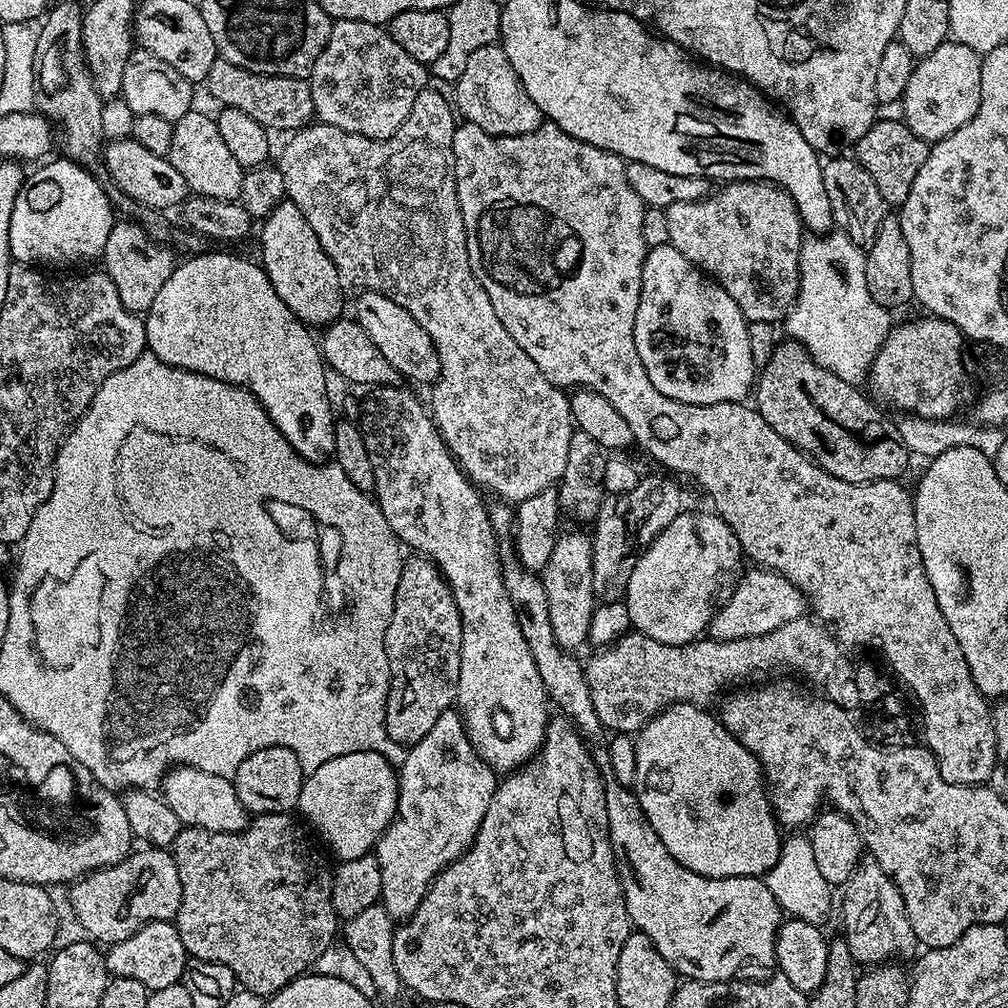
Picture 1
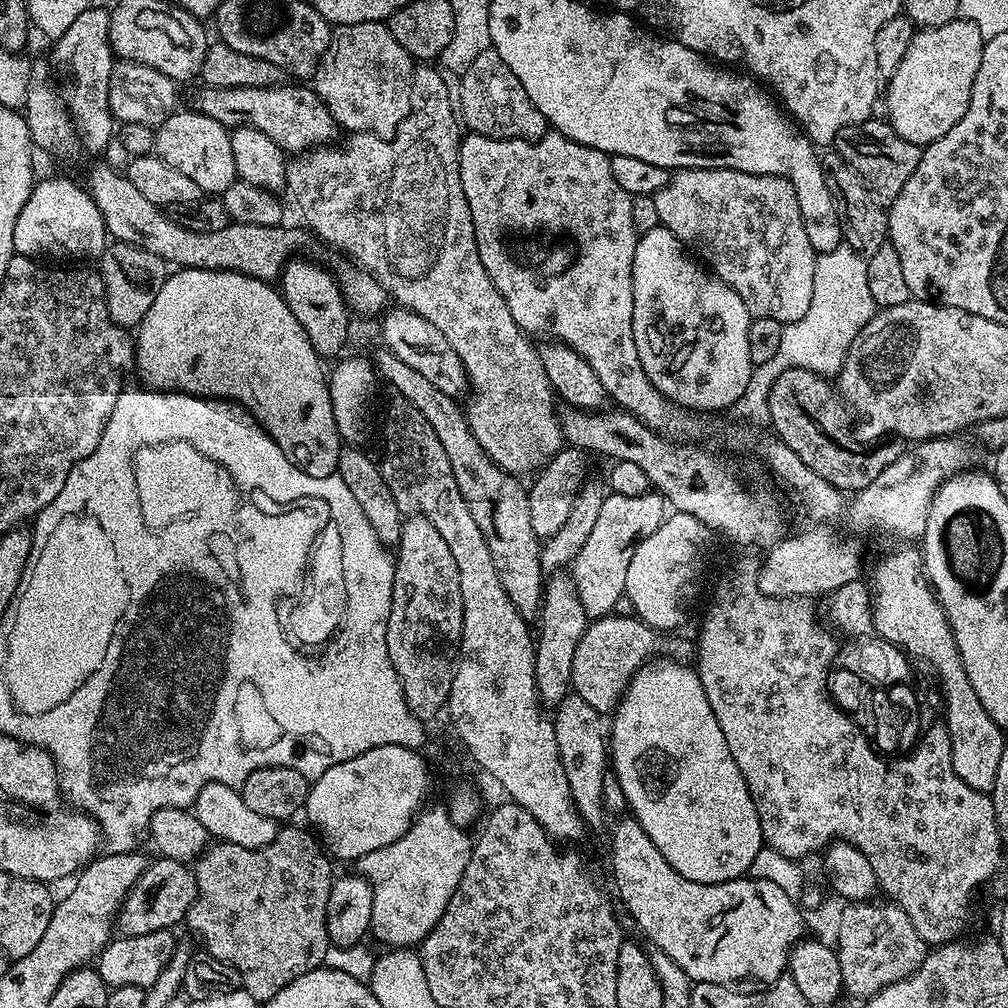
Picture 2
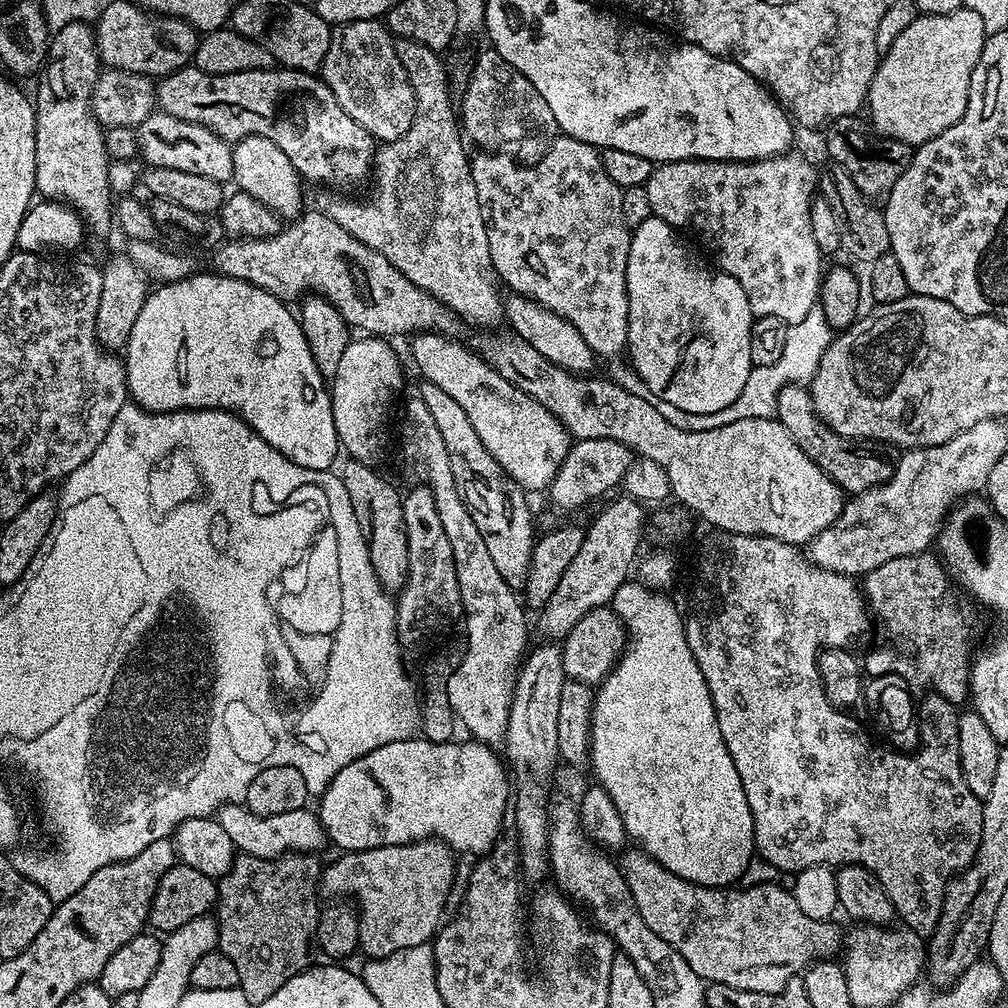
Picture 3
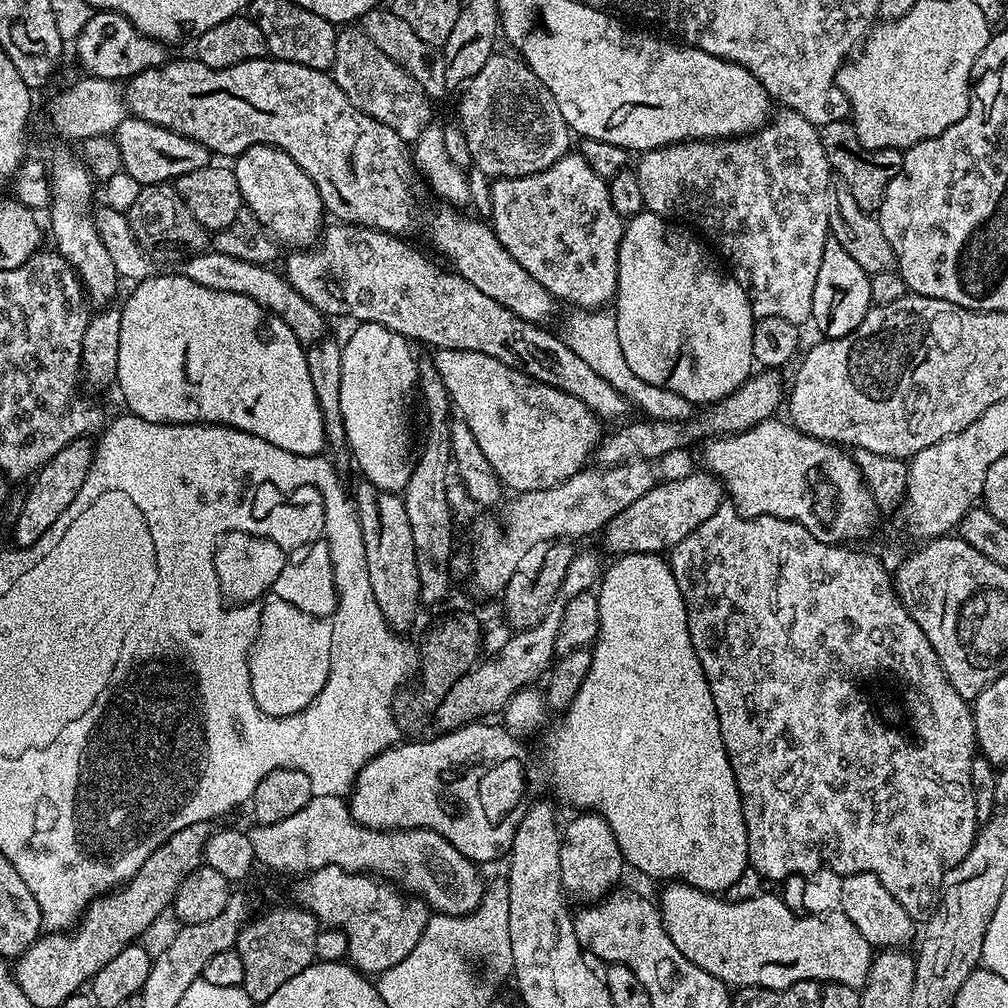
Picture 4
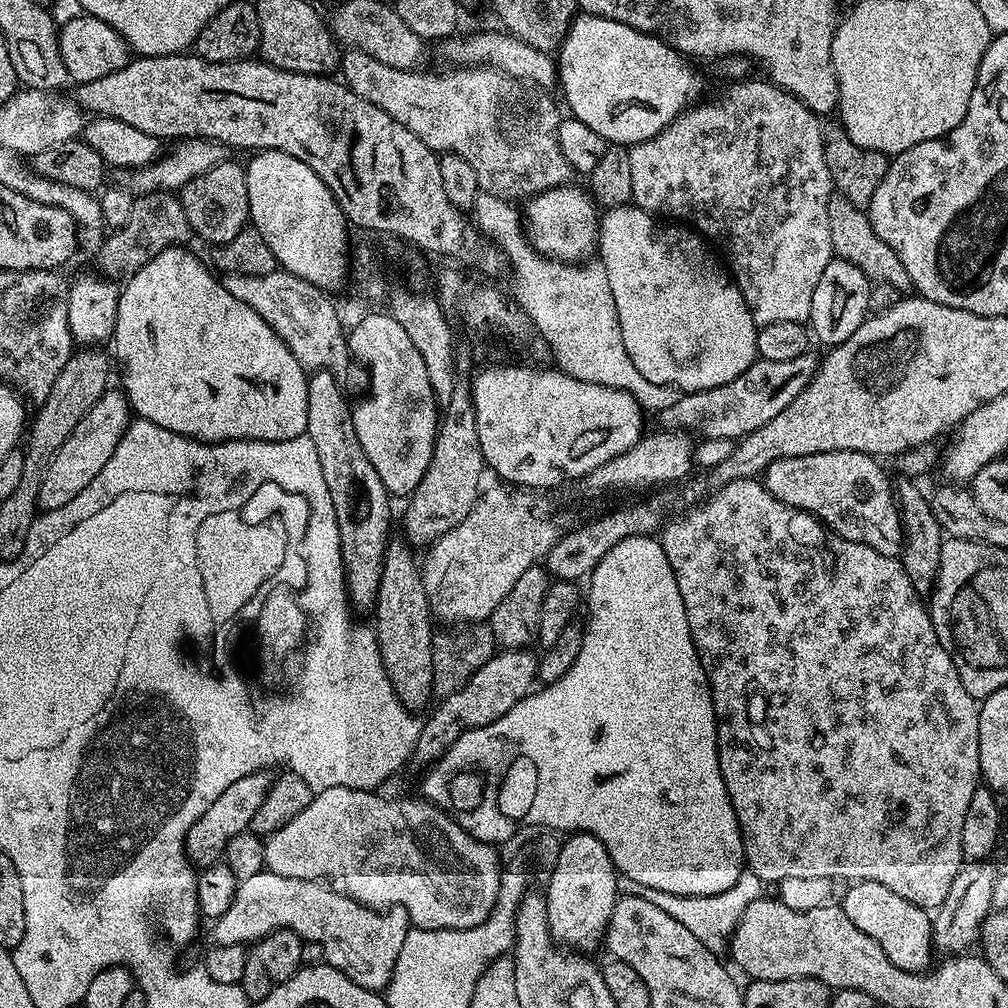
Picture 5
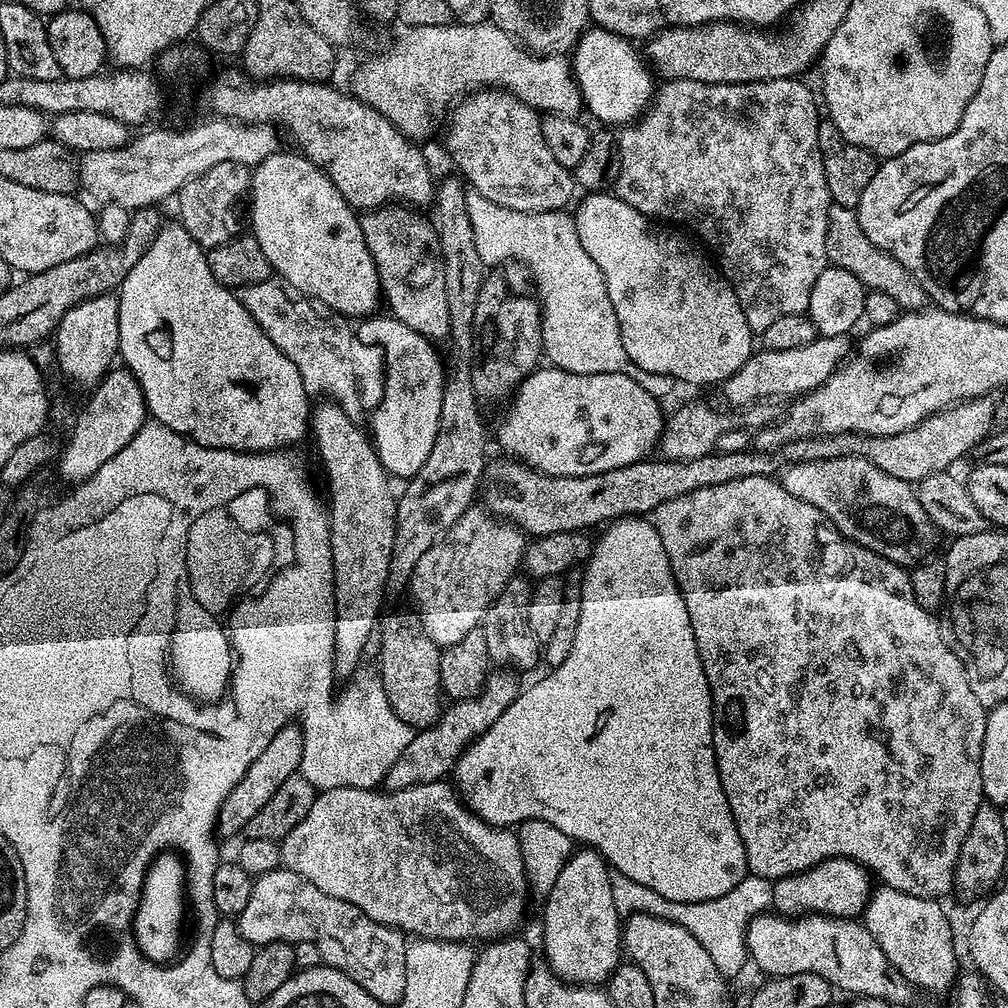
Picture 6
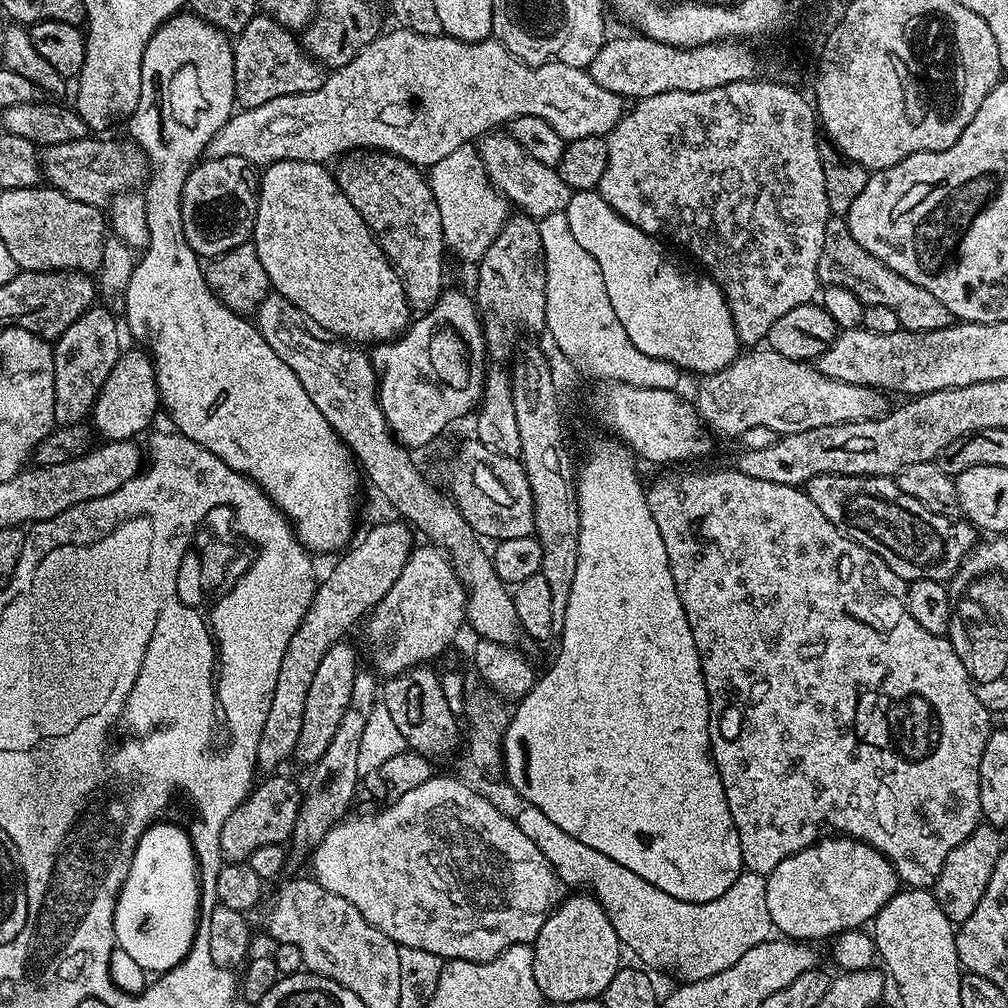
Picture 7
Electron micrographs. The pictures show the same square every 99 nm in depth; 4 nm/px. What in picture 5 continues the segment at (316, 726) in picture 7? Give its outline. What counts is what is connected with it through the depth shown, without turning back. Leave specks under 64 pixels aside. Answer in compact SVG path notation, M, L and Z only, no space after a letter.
M314 372L308 376L306 394L306 435L318 450L318 462L322 462L322 475L330 490L330 502L334 502L334 514L338 518L338 538L344 563L344 580L348 584L348 598L353 609L371 609L382 578L384 552L390 543L388 527L391 526L392 508L388 505L390 494L378 478L378 470L366 458L362 442L358 442L358 430L352 421L353 405L344 397L341 377L335 372Z

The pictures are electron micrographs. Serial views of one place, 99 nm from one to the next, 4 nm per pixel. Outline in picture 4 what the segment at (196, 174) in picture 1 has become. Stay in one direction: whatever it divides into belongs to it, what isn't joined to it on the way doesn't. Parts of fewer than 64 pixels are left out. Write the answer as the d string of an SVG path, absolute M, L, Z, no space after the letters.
M127 115L114 133L114 139L118 144L118 150L122 152L124 171L130 174L130 178L138 178L140 185L167 184L175 182L180 177L190 174L190 170L204 168L210 162L210 153L206 146L186 138L182 134L174 134L174 130L166 130L162 126L154 126L154 122L140 120L134 115Z

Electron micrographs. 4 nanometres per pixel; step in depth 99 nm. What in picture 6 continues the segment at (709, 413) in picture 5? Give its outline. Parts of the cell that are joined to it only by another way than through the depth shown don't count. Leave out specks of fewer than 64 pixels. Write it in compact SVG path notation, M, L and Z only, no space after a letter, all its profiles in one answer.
M817 335L816 340L814 342L810 342L806 346L798 346L794 350L774 350L773 348L764 348L758 351L755 351L751 358L749 358L742 366L741 370L735 372L734 375L729 378L729 380L725 380L722 385L722 391L724 391L724 400L728 404L733 404L736 408L744 408L747 404L756 404L759 400L772 400L775 396L796 396L792 398L800 398L805 394L812 392L818 386L822 386L826 381L828 381L831 376L836 373L837 368L840 367L841 364L844 363L845 360L848 359L850 353L853 351L854 344L848 336L821 336Z

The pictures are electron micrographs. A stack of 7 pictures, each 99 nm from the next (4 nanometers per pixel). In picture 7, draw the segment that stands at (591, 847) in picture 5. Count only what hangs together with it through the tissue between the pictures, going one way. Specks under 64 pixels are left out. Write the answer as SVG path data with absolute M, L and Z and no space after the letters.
M591 894L572 896L561 899L560 904L546 918L542 930L537 934L531 945L534 960L534 982L538 982L538 990L545 1001L553 1000L556 1006L563 1006L566 1002L579 1000L595 1000L603 997L606 986L610 986L610 978L622 966L620 952L622 945L614 926L610 926L610 918L606 910L602 910L596 897Z

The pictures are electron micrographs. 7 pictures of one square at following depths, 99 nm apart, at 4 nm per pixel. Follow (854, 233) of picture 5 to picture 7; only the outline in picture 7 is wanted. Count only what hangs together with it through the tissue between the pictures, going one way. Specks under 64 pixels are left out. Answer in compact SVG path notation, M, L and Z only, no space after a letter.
M840 214L829 215L826 222L826 238L822 242L822 258L818 262L818 274L825 285L833 288L850 290L863 304L870 306L890 306L900 319L900 327L906 332L933 332L939 328L947 328L953 323L953 316L930 290L922 290L922 286L914 286L910 278L902 278L902 274L894 274L890 266L878 262L870 250L858 246L854 242L854 234L850 234L847 219Z

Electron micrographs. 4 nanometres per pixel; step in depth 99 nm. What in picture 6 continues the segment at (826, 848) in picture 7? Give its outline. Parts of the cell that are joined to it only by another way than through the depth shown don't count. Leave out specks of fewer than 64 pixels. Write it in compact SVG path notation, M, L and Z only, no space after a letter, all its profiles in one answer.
M834 858L823 860L813 868L807 868L796 876L787 876L775 881L772 903L777 913L789 918L801 914L819 914L833 918L856 918L868 907L874 891L874 880L868 869L853 860Z

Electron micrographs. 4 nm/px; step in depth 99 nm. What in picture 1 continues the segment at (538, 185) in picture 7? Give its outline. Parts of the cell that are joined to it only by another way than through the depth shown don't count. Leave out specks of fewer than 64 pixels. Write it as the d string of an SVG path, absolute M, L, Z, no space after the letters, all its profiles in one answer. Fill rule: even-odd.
M357 20L335 21L330 30L330 38L322 54L318 54L312 71L307 77L314 98L315 119L319 123L338 126L350 134L358 134L371 140L390 138L404 121L403 115L396 116L396 107L400 103L401 105L405 103L404 78L408 61L408 55L402 50L402 46L398 46L398 42L394 42L387 27ZM499 43L482 46L470 54L465 72L457 78L454 89L455 111L467 123L482 126L482 130L486 130L492 136L530 134L538 130L540 124L545 123L538 106L534 106L534 98L526 94L518 74L514 74L514 66L510 66L510 58L506 58Z

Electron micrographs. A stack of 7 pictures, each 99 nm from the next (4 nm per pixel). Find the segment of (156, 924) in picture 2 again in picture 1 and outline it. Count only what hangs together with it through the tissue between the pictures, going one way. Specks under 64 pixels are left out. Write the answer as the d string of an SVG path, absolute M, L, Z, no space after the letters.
M151 846L141 849L111 868L89 872L67 889L72 912L84 927L85 937L111 946L122 942L122 938L130 938L130 934L150 922L175 921L178 906L182 906L182 878L178 878L178 866L172 853L169 849Z

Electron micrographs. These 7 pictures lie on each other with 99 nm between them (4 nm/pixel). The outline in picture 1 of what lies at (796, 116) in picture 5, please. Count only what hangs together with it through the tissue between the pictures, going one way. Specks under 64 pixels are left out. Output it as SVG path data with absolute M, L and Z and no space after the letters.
M737 180L717 188L720 188L717 192L716 189L709 191L701 200L674 202L674 206L666 209L670 222L668 243L674 245L678 254L685 256L701 273L721 284L726 294L734 298L745 320L771 324L783 321L800 293L800 245L806 239L800 211L788 192L779 184L766 180Z

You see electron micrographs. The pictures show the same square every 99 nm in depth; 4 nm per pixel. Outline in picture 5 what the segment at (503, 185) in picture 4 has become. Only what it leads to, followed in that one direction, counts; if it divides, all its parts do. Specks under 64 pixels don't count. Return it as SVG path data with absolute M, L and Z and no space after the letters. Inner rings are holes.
M583 187L551 188L531 197L522 208L530 240L539 251L569 262L579 261L597 251L600 221L598 208L591 195ZM529 228L529 229L528 229ZM532 231L532 232L531 232Z

